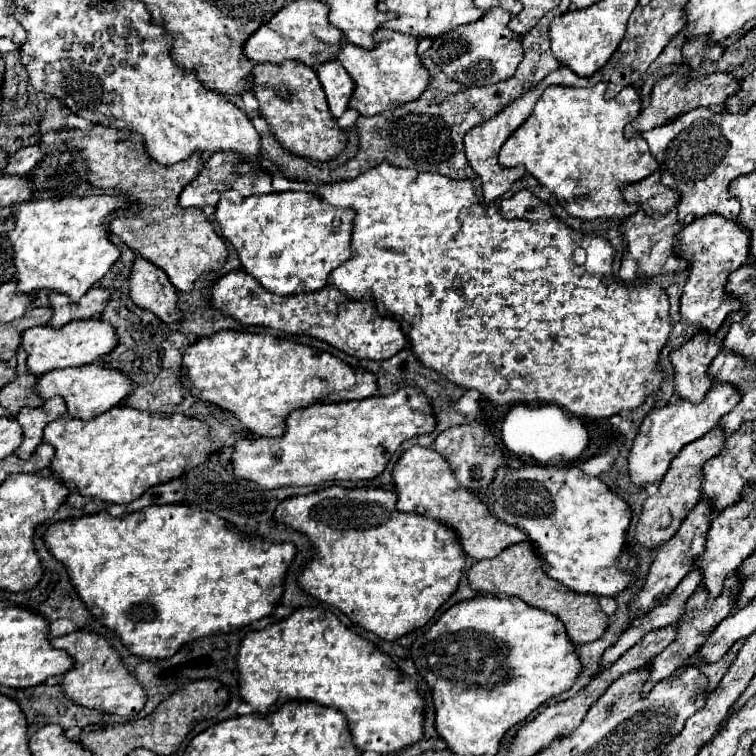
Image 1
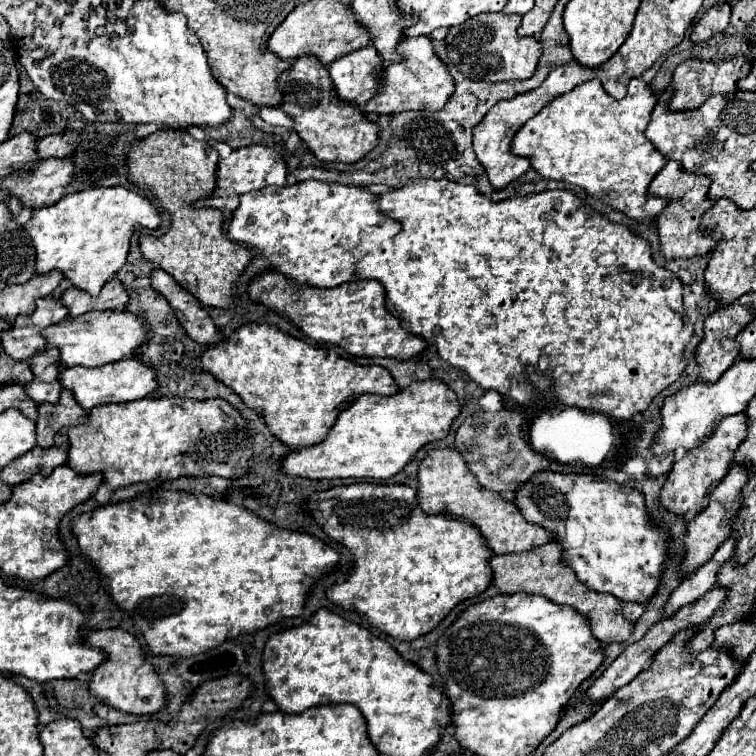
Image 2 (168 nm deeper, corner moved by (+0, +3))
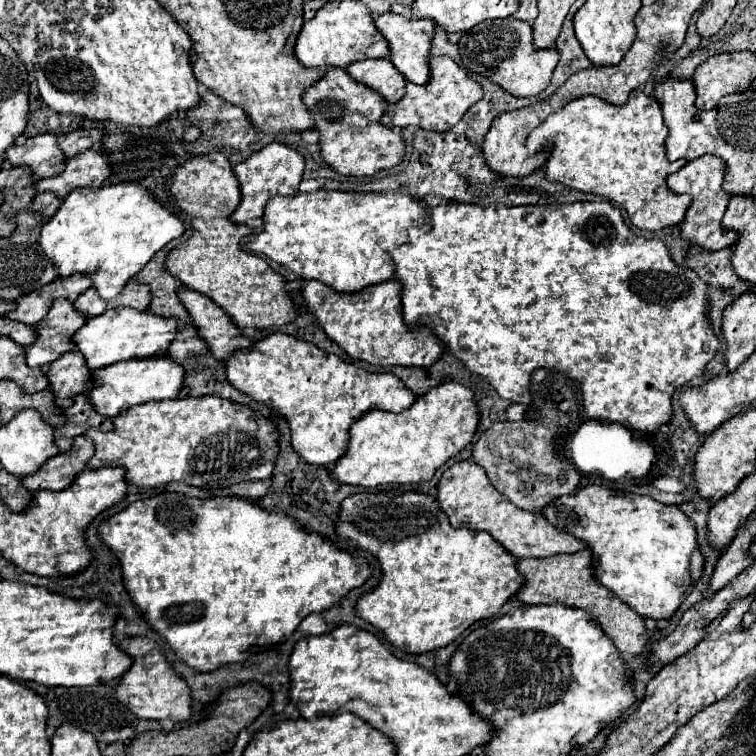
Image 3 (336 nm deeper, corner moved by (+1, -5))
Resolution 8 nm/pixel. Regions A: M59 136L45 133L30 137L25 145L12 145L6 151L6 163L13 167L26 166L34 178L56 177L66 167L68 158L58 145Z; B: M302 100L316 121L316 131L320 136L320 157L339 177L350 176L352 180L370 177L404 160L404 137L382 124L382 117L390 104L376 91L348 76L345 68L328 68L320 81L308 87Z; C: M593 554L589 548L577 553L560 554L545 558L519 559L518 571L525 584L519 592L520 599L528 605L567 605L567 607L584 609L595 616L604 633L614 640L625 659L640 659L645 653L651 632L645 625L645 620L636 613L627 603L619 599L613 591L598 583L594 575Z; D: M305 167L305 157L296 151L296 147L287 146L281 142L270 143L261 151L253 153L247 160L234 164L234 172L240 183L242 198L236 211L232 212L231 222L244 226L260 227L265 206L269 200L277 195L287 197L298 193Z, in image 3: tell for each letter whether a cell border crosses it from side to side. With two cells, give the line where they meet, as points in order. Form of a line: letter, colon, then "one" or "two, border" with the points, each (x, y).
A: one
B: one
C: one
D: one

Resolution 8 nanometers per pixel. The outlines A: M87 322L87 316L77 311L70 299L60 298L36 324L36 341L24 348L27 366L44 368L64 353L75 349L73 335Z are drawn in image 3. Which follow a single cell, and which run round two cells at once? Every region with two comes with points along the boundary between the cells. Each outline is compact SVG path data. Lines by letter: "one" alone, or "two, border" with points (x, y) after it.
A: one

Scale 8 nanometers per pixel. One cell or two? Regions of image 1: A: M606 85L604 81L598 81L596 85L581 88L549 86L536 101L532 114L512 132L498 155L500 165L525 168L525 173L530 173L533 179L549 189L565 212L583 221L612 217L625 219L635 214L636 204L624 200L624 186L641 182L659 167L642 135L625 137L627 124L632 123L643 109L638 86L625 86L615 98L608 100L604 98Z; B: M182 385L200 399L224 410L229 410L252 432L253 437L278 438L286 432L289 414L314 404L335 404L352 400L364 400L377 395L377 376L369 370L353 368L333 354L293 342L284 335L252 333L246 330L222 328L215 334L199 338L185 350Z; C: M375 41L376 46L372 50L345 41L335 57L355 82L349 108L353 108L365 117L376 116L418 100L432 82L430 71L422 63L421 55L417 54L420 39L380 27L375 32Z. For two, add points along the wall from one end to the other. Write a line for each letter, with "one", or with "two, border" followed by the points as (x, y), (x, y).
A: one
B: one
C: one

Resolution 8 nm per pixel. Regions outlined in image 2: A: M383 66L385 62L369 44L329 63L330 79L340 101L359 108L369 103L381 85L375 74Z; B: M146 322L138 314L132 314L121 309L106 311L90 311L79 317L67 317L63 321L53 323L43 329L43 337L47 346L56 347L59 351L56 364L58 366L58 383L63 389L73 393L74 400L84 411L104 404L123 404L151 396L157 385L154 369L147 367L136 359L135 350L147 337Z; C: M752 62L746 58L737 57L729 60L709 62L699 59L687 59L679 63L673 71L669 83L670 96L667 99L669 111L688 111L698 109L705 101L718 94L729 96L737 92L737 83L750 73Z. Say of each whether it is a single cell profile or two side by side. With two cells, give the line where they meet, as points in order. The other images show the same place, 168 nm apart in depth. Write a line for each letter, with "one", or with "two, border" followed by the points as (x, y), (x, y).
A: one
B: two, border (133, 355), (95, 366), (77, 364), (59, 370)
C: one

